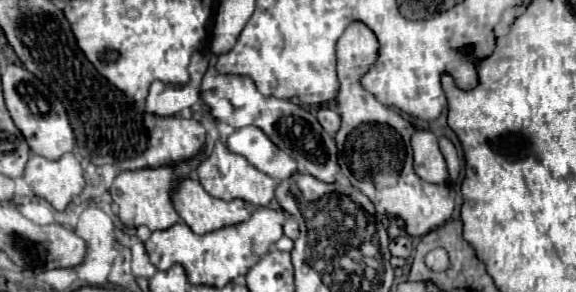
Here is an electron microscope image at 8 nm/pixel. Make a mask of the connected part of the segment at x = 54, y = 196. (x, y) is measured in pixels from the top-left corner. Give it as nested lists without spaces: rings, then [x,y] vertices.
[[[71,152],[59,160],[31,156],[23,180],[33,188],[37,196],[45,198],[59,212],[65,210],[67,204],[79,196],[85,186],[83,168]]]

